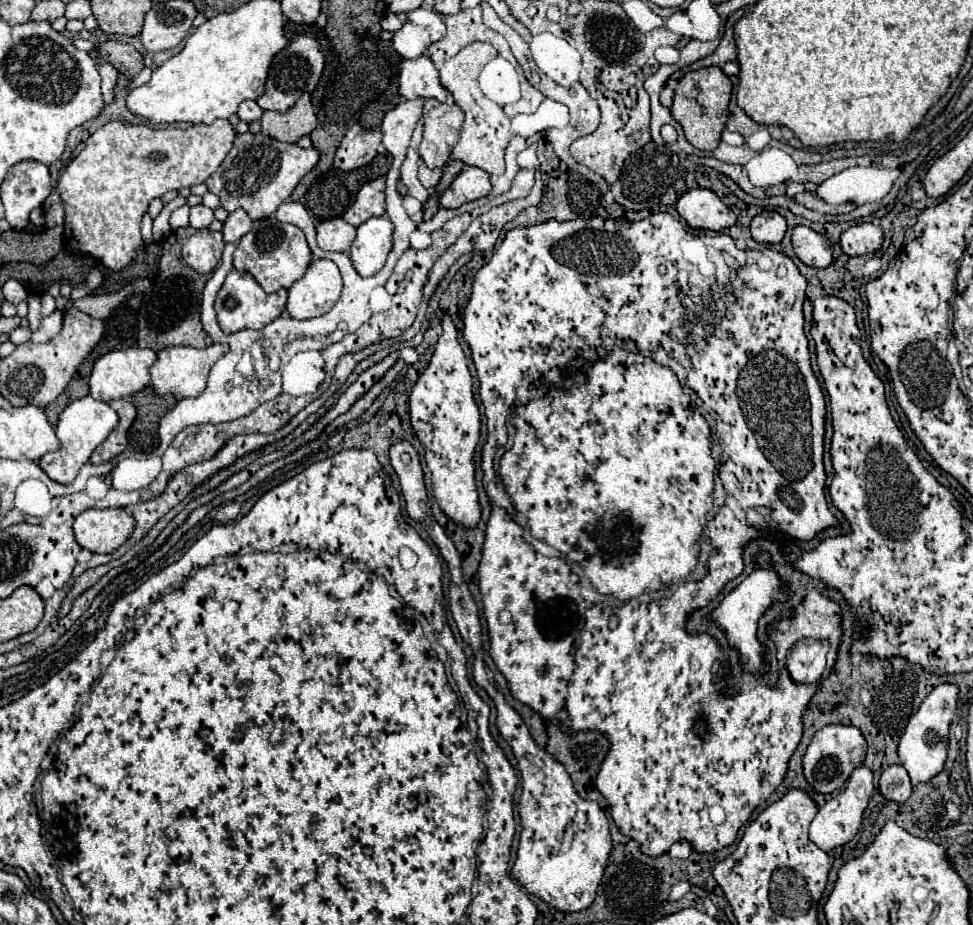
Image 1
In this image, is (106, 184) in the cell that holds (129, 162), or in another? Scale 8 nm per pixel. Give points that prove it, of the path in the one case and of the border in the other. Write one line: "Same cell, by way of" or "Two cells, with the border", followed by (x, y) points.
Same cell, by way of (124, 160)

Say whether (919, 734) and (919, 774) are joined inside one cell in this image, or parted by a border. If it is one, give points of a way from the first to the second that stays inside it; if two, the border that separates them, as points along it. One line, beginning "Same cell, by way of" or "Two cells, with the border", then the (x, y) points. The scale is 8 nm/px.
Same cell, by way of (919, 754)

